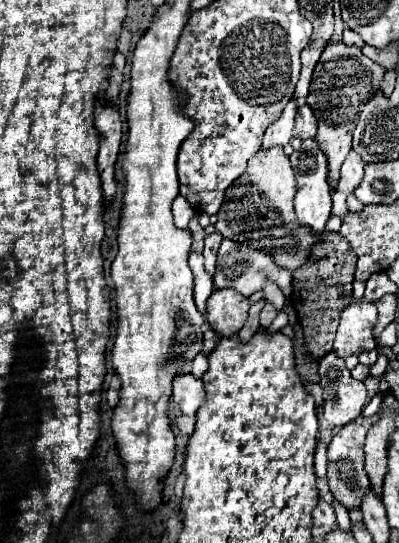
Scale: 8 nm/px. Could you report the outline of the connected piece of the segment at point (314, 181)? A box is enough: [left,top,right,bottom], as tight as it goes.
[291,140,331,234]

